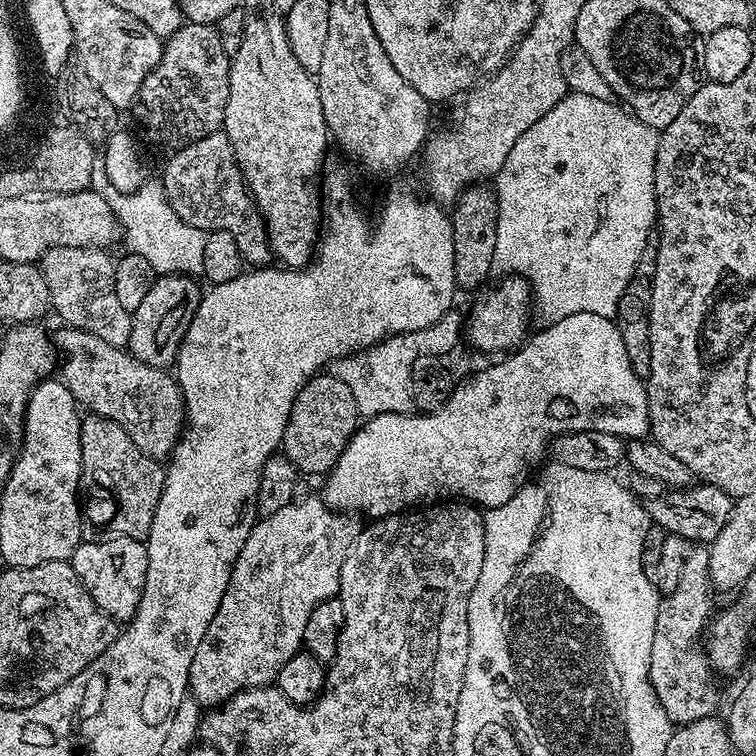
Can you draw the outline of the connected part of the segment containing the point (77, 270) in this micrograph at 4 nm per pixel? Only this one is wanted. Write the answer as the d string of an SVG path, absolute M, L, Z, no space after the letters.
M62 246L45 252L38 267L44 273L46 286L52 295L51 307L54 312L56 308L67 327L94 334L94 338L102 338L102 342L110 342L110 346L127 349L132 314L118 303L114 295L116 260L108 255L103 248Z

